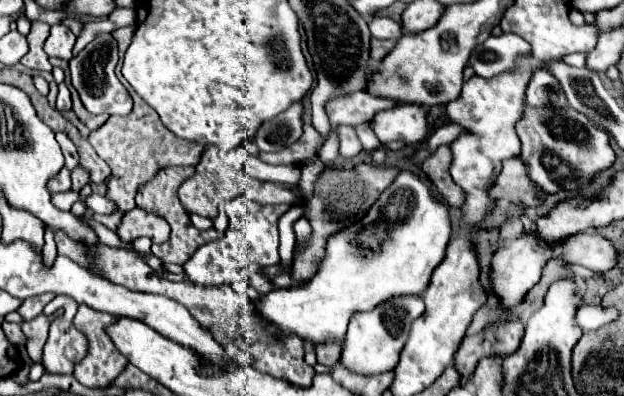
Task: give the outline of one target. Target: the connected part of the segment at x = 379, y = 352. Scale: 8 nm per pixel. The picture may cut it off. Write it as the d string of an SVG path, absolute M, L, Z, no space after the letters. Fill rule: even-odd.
M399 296L397 300L389 300L389 304L377 306L373 312L357 312L345 334L339 364L361 376L375 376L393 370L393 364L397 364L399 360L401 348L405 346L409 326L423 314L423 310L425 304L421 296Z

